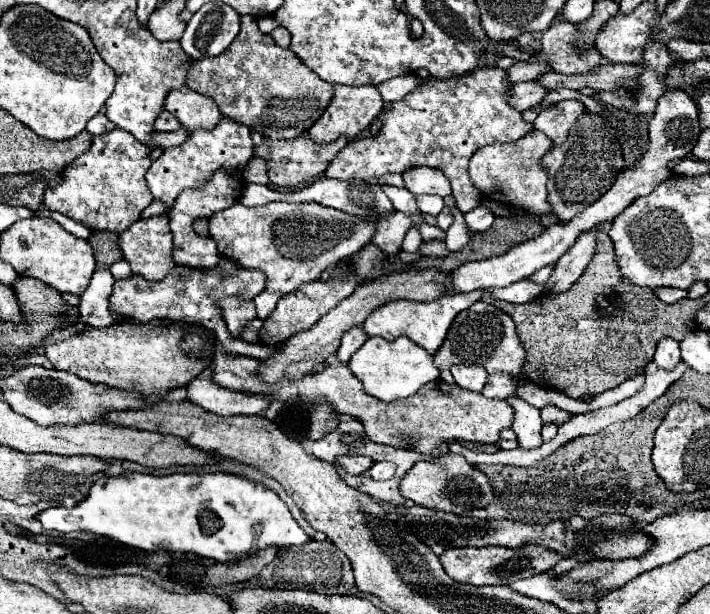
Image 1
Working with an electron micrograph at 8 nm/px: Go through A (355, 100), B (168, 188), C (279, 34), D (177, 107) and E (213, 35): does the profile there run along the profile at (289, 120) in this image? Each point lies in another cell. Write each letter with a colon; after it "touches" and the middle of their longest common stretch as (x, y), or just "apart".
A: touches (324, 111)
B: touches (238, 122)
C: touches (275, 43)
D: touches (208, 96)
E: touches (227, 46)

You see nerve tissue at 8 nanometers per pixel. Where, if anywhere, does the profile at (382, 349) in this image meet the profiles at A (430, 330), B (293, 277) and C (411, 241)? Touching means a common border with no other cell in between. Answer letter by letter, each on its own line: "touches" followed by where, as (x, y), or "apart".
A: touches (405, 337)
B: apart
C: apart

